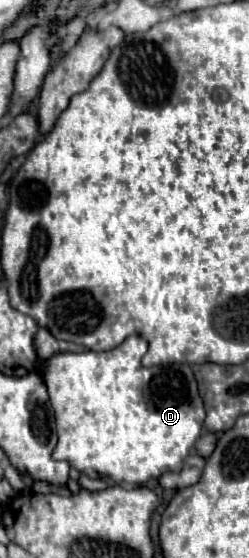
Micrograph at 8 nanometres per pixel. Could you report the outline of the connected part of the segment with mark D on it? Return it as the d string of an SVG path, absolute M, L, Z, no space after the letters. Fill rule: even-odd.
M129 336L121 346L107 350L107 352L81 352L81 354L73 354L73 352L59 352L55 356L51 356L47 360L45 372L43 372L43 380L47 384L49 390L49 402L55 410L55 424L57 424L57 436L59 442L53 450L53 458L55 460L65 460L69 462L73 468L77 468L81 474L87 474L89 478L111 478L113 482L129 482L129 484L145 484L149 478L159 478L165 472L175 472L183 468L183 460L187 458L189 450L193 448L195 440L201 434L201 426L203 426L203 418L205 418L205 408L203 402L199 398L197 392L197 382L193 376L193 370L187 364L173 364L173 366L153 366L153 368L143 368L141 366L141 358L147 350L147 342L141 336Z

